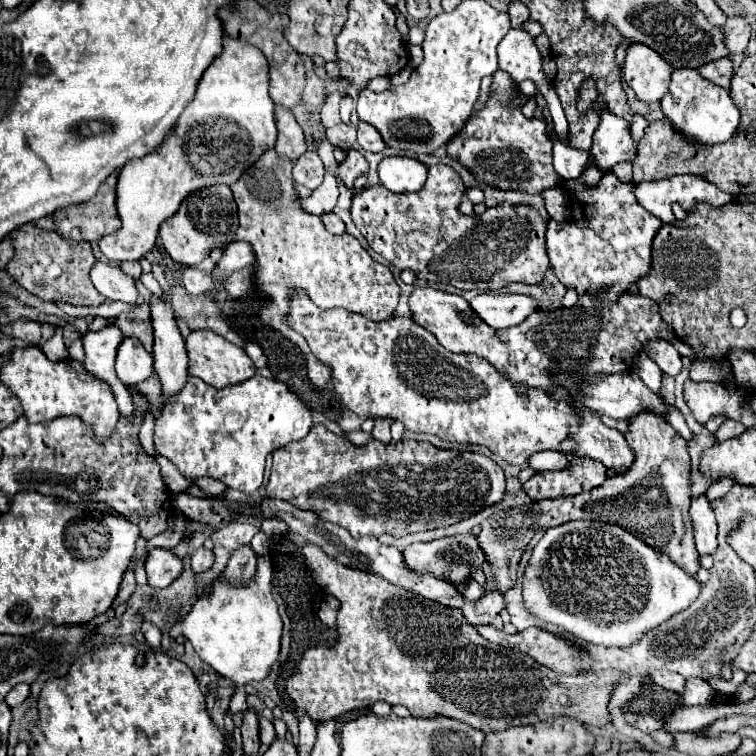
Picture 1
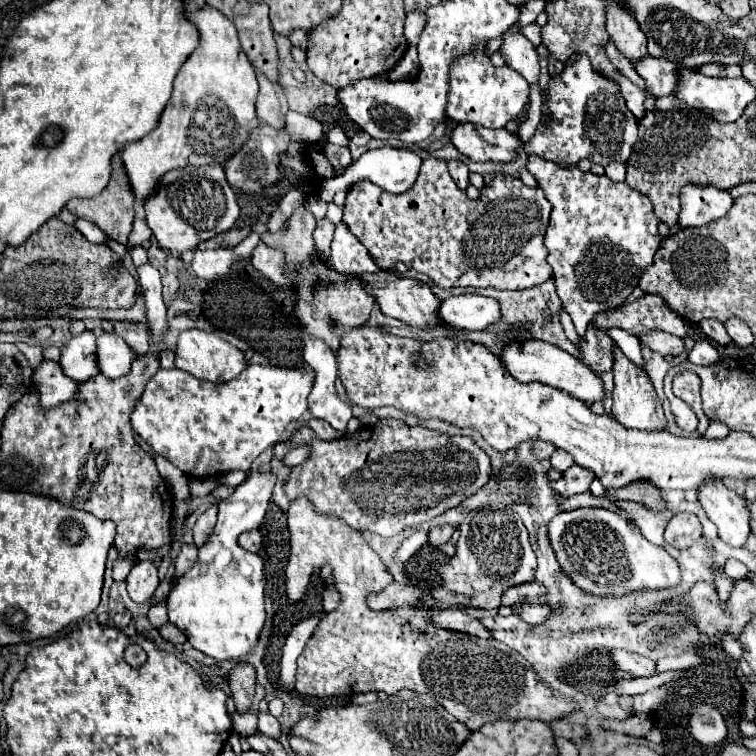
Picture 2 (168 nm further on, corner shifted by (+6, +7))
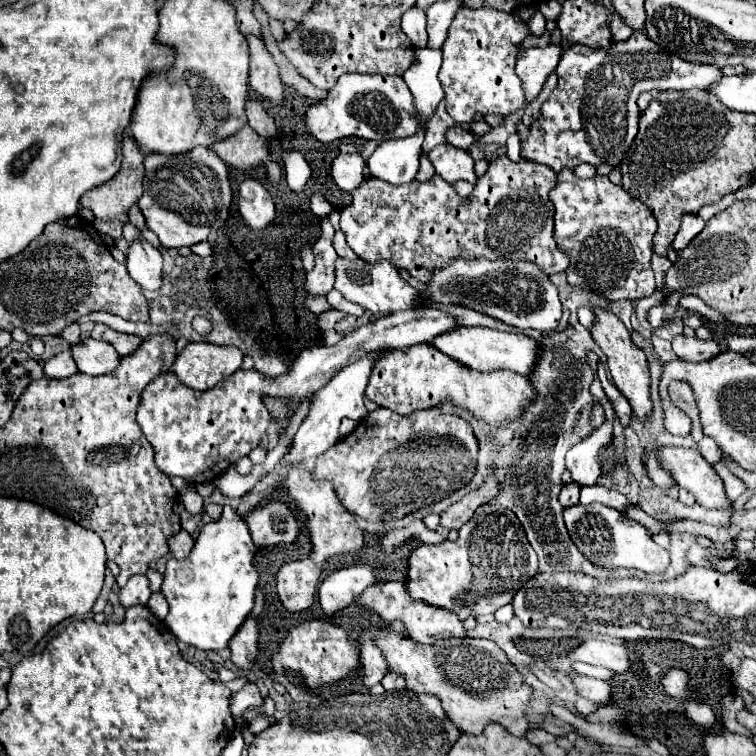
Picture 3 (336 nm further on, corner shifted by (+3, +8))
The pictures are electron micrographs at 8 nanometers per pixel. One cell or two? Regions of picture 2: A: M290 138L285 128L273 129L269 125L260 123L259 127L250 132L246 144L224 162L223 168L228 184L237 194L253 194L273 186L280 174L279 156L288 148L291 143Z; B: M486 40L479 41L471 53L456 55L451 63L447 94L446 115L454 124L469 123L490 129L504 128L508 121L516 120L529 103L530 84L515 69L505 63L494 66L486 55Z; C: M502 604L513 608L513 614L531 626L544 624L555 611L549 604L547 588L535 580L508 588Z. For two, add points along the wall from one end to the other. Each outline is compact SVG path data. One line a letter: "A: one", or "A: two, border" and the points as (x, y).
A: one
B: one
C: one

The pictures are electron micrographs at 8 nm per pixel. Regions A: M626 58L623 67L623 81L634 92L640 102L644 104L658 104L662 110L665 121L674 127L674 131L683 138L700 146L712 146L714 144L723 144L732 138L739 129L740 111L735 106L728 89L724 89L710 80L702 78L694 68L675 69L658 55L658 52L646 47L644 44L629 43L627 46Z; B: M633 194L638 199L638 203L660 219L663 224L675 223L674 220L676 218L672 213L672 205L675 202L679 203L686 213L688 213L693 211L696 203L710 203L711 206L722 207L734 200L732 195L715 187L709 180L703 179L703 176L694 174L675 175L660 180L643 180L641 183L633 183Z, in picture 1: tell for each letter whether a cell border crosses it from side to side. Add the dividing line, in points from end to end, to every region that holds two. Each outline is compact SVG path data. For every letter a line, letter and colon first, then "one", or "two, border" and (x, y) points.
A: two, border (675, 69), (670, 75), (668, 91), (661, 98), (660, 103)
B: one

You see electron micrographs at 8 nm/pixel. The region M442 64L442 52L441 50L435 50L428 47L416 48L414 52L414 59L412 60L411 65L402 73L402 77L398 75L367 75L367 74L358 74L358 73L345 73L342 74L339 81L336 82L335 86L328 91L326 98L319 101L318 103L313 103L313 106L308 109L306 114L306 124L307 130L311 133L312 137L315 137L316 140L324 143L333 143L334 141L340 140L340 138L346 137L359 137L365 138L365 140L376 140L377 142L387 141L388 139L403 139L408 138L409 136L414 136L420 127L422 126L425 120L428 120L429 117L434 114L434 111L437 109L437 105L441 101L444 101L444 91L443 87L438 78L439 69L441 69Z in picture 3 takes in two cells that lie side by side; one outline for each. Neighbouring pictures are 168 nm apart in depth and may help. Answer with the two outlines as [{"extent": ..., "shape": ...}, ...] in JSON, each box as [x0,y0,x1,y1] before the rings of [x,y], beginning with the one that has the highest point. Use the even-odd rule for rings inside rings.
[{"extent":[402,47,444,120],"shape":[[[428,47],[416,48],[411,65],[402,73],[402,80],[414,96],[415,109],[420,114],[420,119],[428,120],[437,109],[437,105],[444,101],[443,87],[438,78],[439,69],[442,64],[441,50]]]},{"extent":[306,74,423,143],"shape":[[[342,74],[326,98],[313,103],[306,114],[307,130],[324,143],[346,137],[359,137],[377,142],[414,136],[423,124],[415,109],[414,96],[398,75]]]}]

